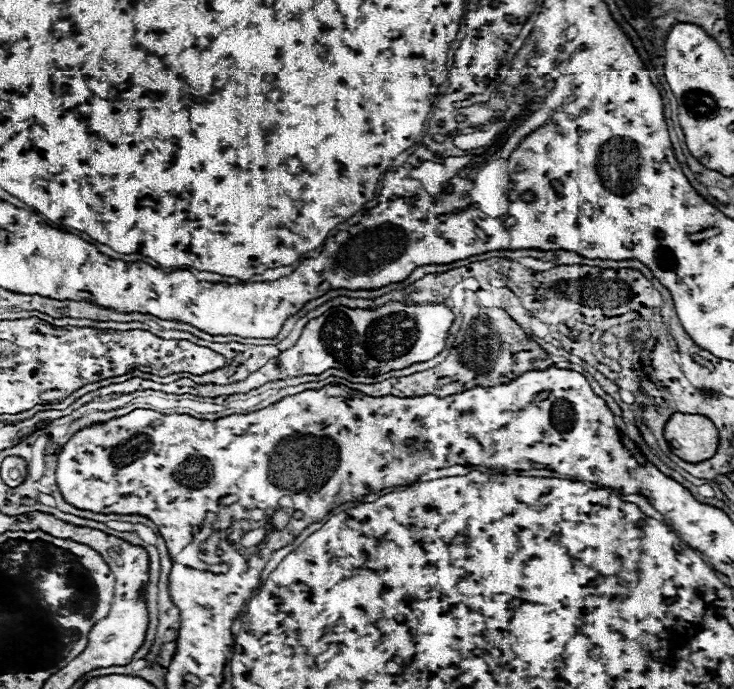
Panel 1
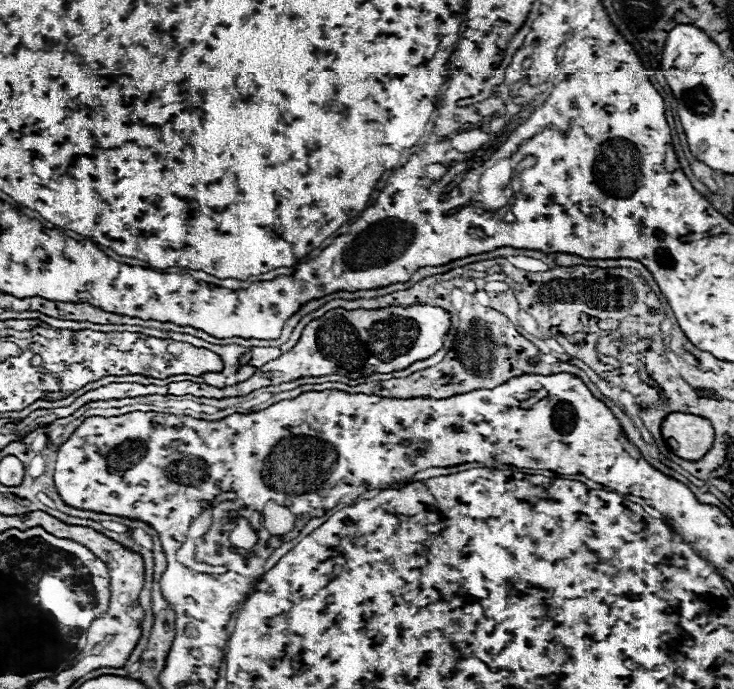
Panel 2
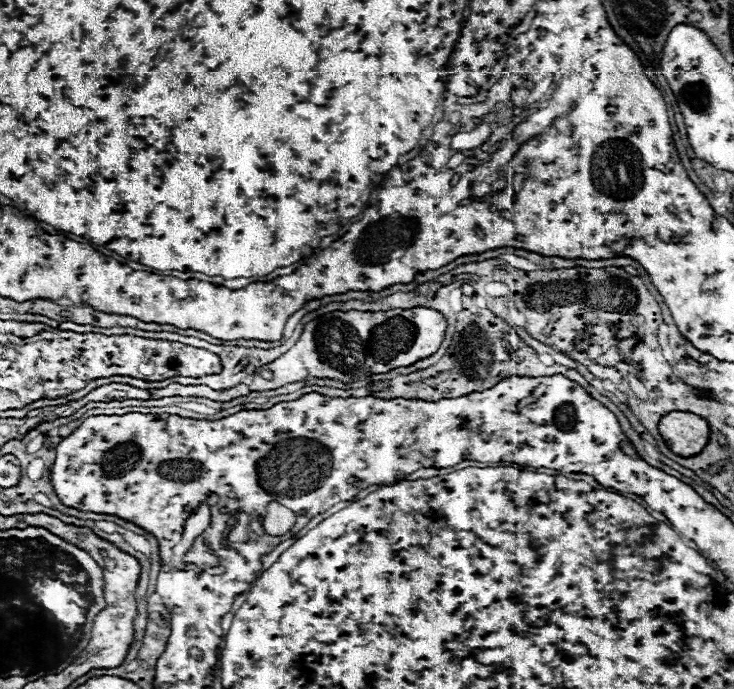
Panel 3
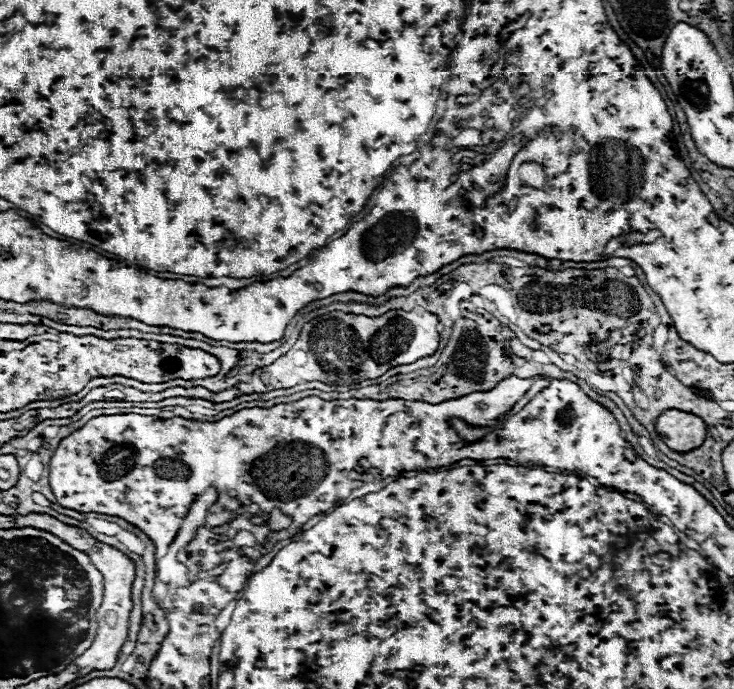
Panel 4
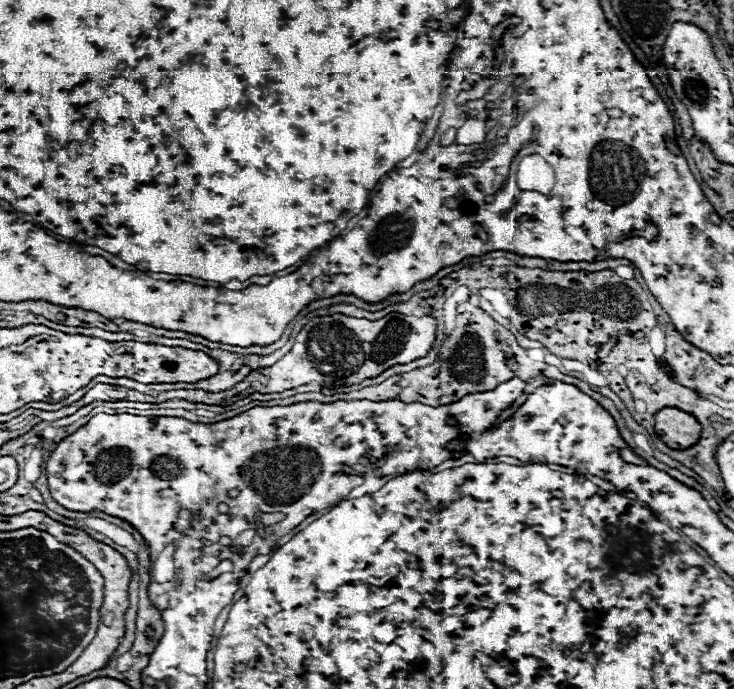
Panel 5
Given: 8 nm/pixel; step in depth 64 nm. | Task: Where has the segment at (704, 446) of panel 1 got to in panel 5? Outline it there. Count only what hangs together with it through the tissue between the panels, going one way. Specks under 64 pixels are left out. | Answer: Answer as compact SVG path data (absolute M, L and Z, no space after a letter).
M662 408L654 416L654 430L658 438L674 450L686 450L688 446L694 446L702 434L700 422L692 414L678 408Z

